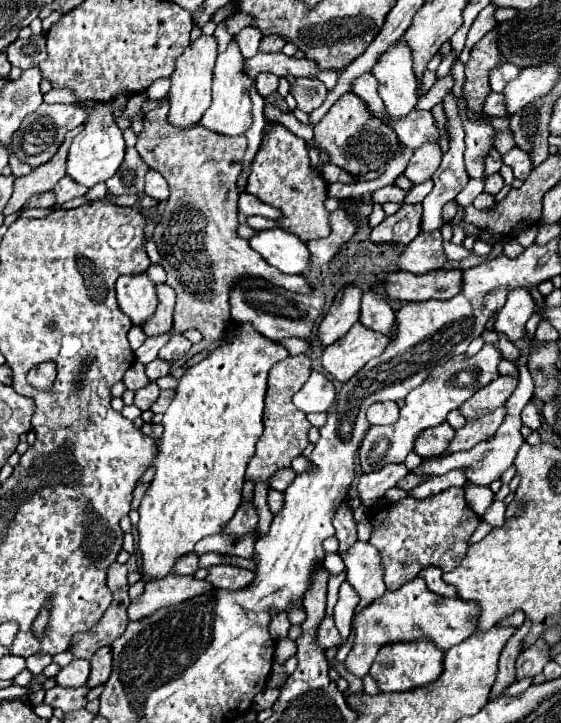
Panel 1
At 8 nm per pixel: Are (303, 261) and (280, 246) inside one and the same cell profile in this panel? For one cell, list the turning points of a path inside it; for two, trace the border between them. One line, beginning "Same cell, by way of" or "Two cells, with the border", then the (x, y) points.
Same cell, by way of (290, 255)

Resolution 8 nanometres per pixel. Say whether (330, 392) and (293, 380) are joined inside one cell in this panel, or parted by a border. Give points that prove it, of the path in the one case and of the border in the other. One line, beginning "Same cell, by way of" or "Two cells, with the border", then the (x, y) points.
Two cells, with the border (307, 414), (300, 411), (294, 405), (292, 397), (302, 388), (302, 385), (310, 378), (313, 371)

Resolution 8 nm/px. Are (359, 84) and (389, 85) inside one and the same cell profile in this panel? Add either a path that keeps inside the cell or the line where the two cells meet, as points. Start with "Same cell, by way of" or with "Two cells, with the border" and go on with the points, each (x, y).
Two cells, with the border (372, 72), (379, 83), (378, 93), (380, 94), (380, 97), (383, 101), (385, 115)

